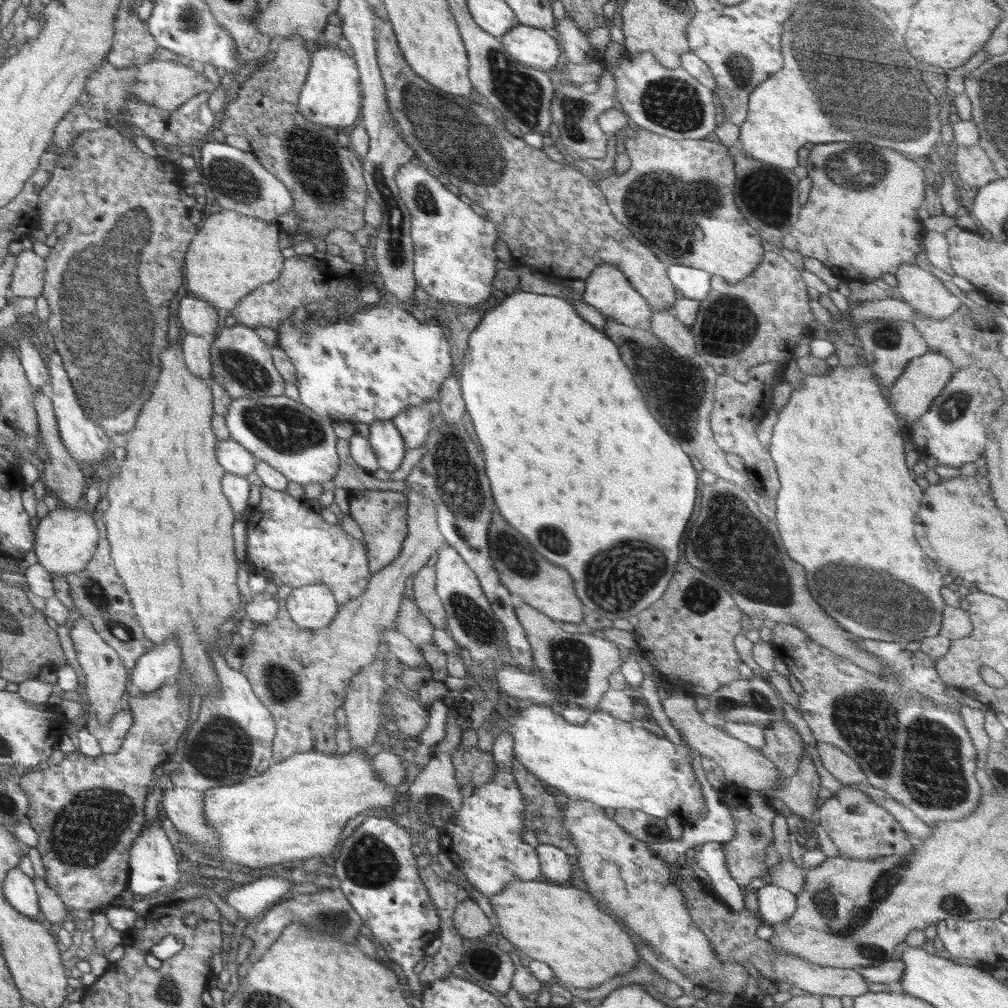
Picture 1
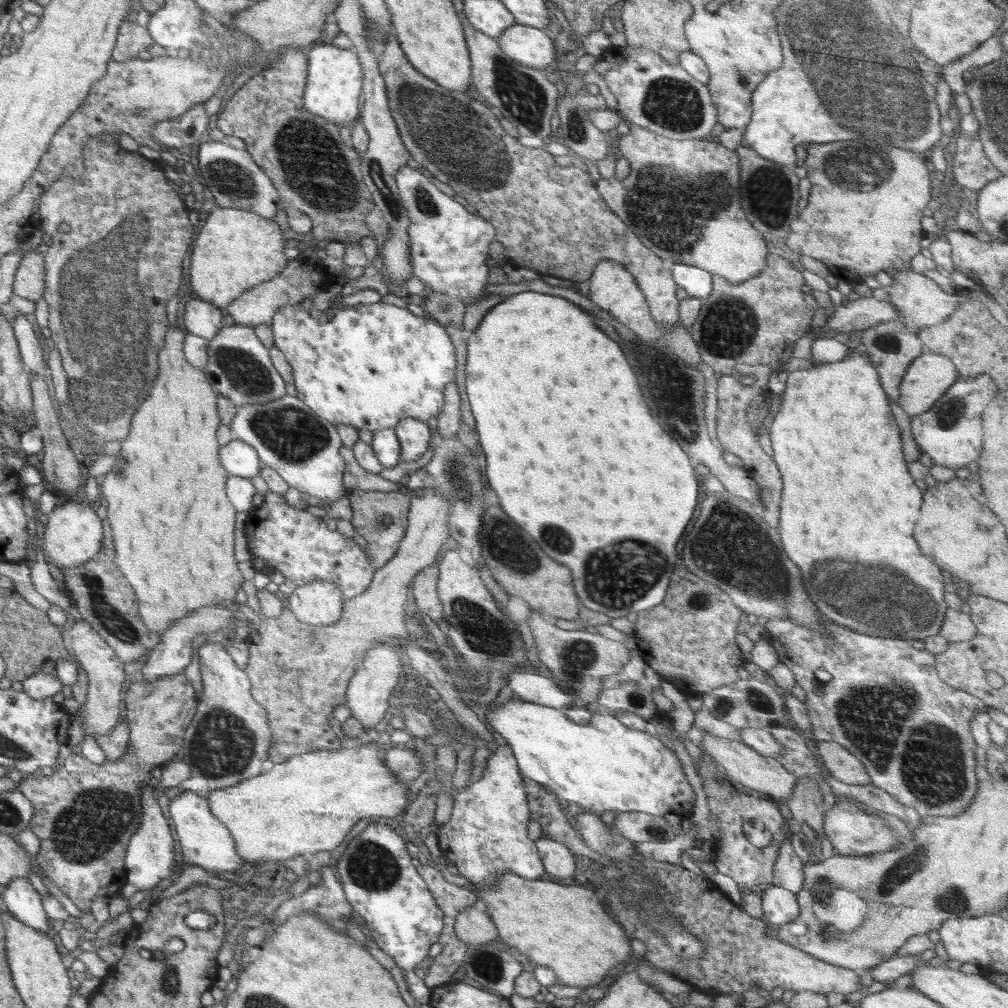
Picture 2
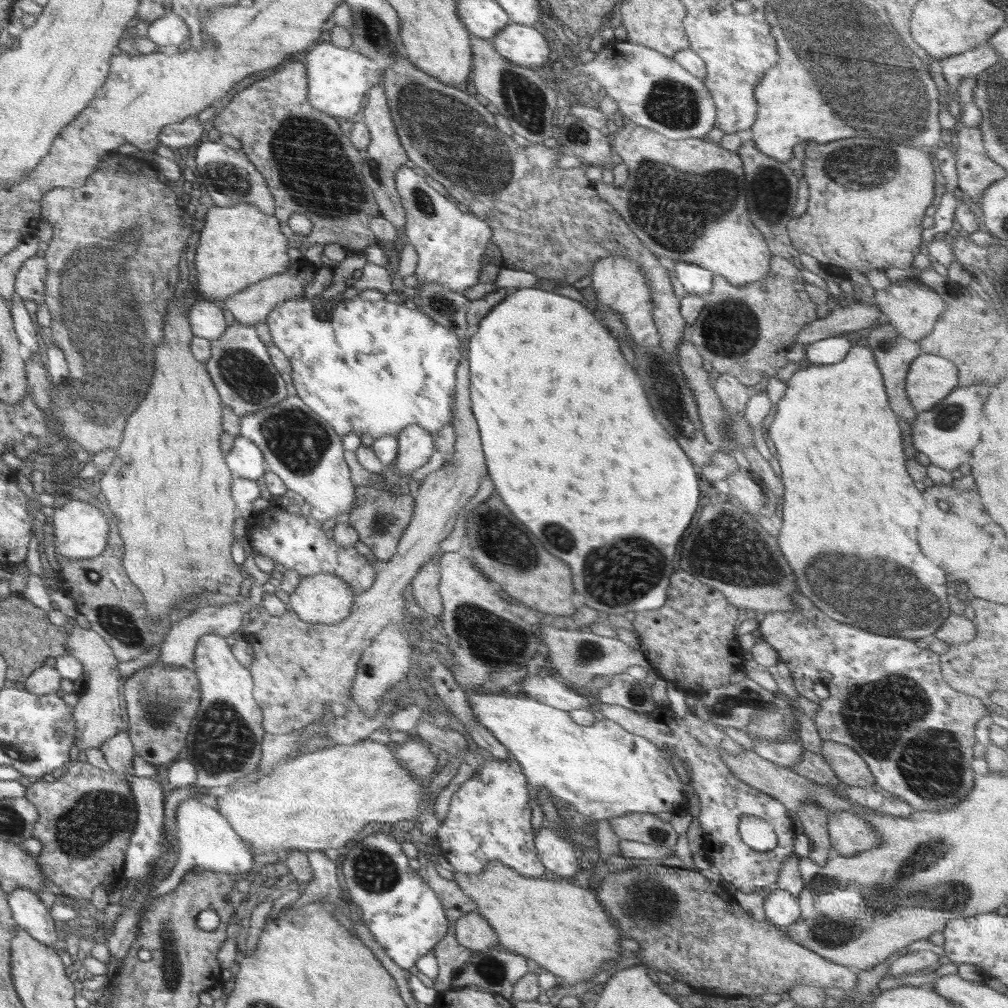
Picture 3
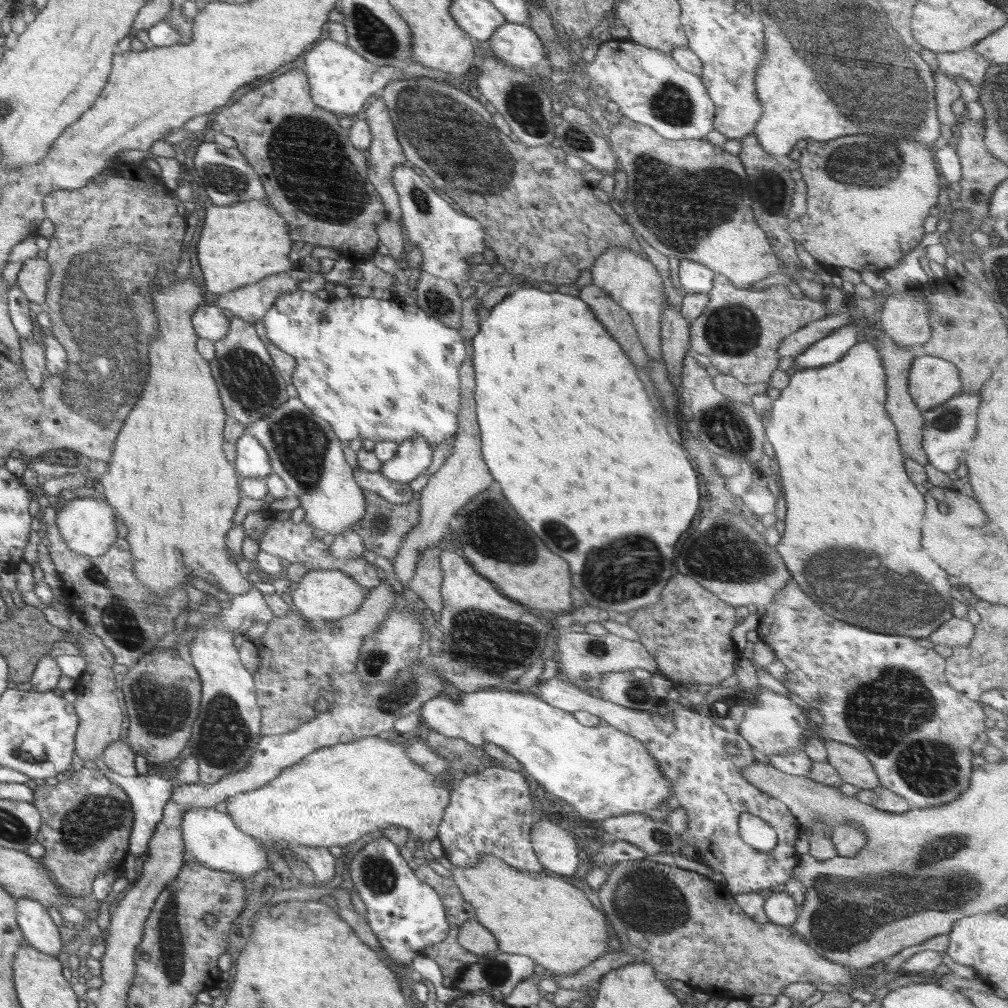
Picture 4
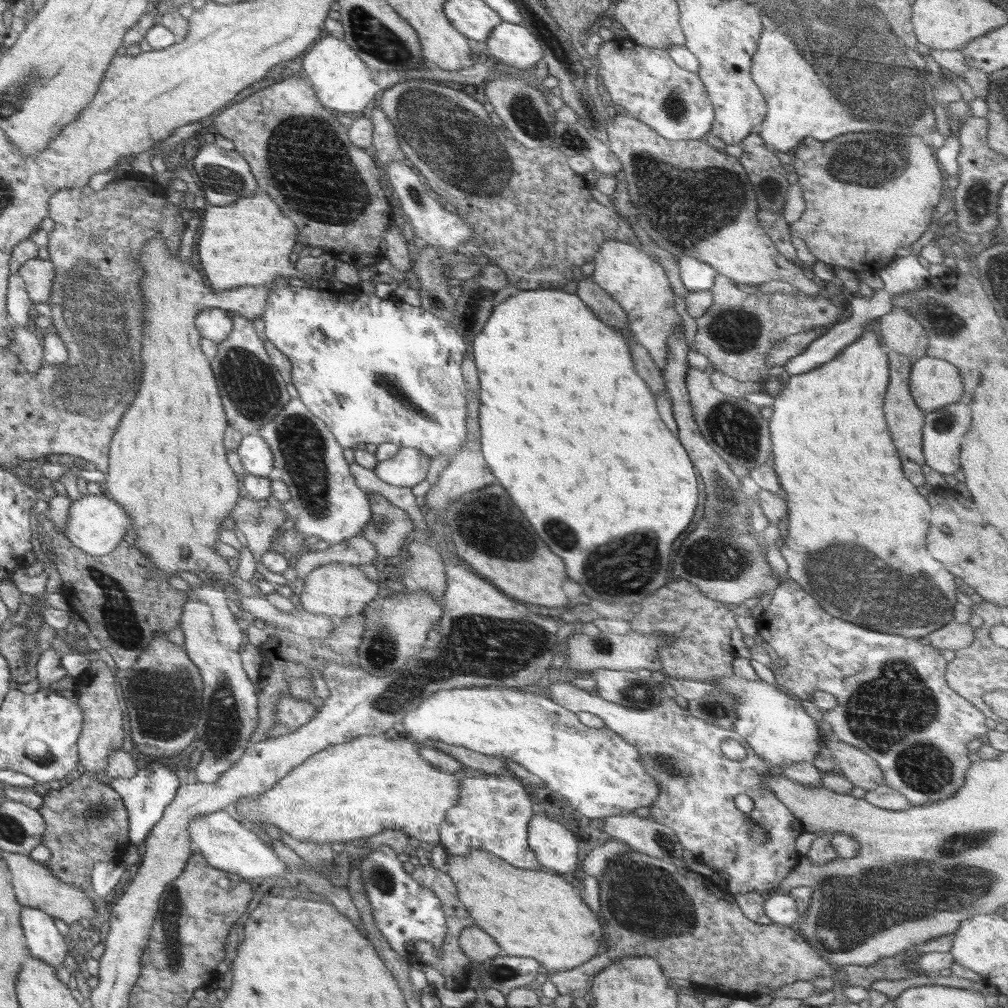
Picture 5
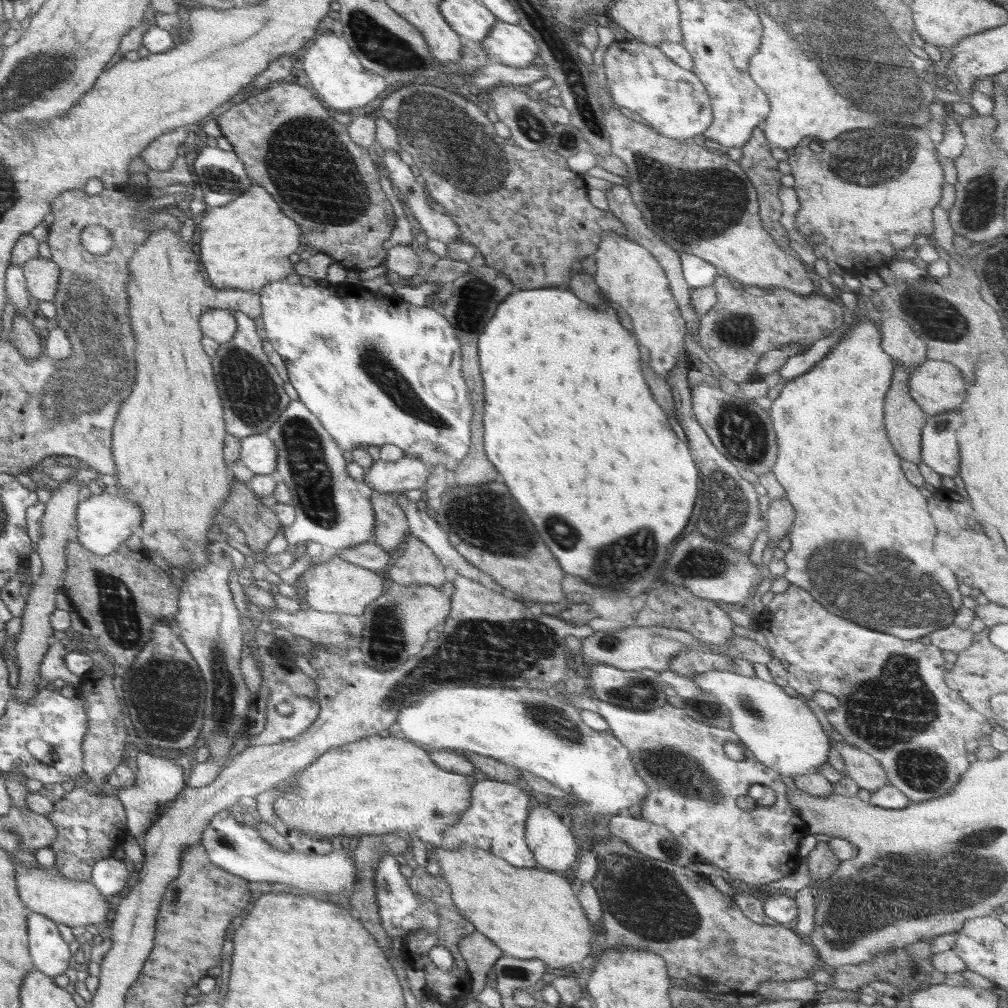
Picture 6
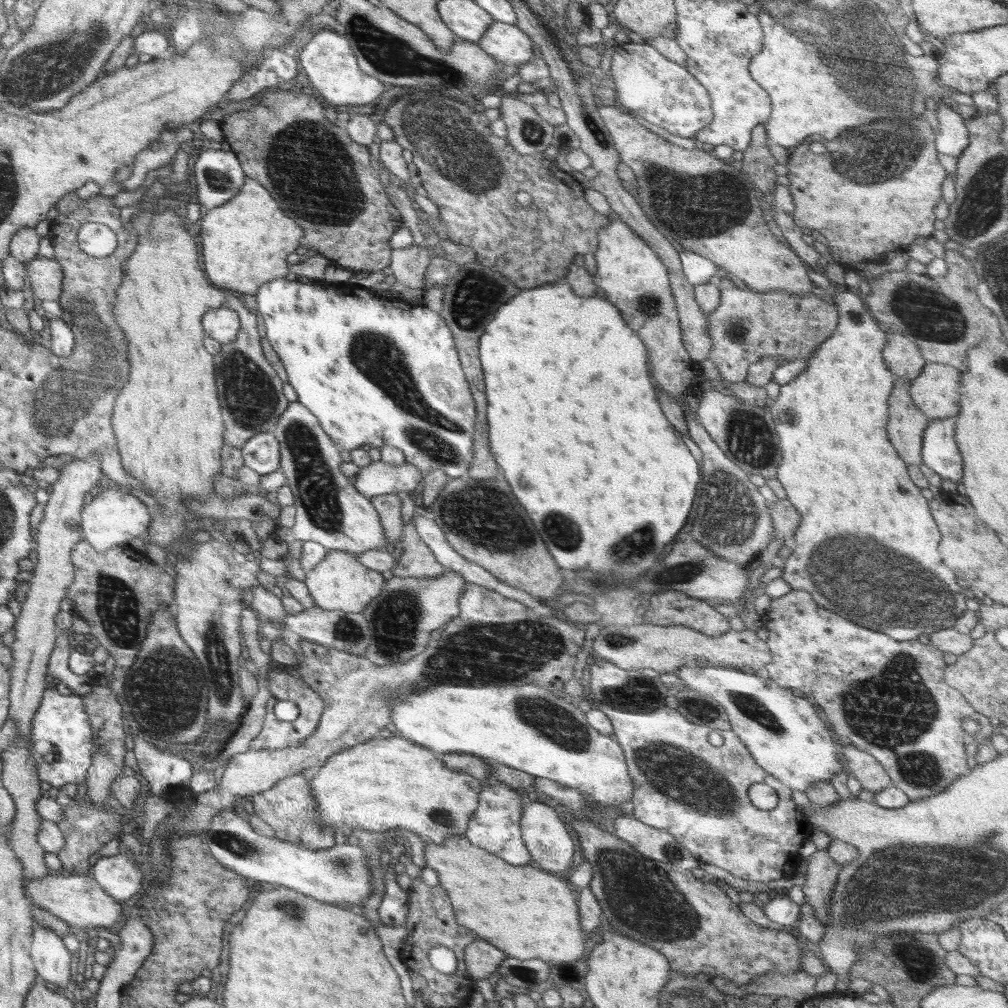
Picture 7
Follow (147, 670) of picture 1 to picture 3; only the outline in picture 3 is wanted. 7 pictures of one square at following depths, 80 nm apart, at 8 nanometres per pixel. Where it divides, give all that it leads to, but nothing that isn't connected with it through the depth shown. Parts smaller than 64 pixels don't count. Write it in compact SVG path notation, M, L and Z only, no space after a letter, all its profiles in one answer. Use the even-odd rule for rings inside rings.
M253 584L249 591L250 593L246 598L238 597L233 602L224 605L200 607L196 609L192 615L189 615L181 621L173 619L167 635L160 644L160 655L156 663L160 663L165 667L186 667L194 658L194 649L197 640L201 636L208 633L216 633L217 635L228 637L232 632L241 630L245 626L244 622L247 621L247 613L249 613L250 610L260 608L262 612L265 613L262 602L263 594L265 593L263 587L259 584Z

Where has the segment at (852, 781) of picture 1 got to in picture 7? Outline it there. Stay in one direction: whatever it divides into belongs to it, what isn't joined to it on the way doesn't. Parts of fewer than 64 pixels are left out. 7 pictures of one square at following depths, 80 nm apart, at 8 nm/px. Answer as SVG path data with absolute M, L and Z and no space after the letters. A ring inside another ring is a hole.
M853 745L842 746L840 751L848 761L844 767L851 770L853 776L860 782L862 789L876 794L892 785L884 767L870 754Z

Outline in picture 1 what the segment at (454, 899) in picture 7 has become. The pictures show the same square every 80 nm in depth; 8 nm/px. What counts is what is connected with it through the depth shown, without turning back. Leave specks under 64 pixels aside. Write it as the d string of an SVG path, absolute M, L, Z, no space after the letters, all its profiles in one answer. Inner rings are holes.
M534 881L509 882L498 894L489 895L494 914L502 936L516 946L522 955L528 955L534 960L546 962L553 970L556 980L564 985L576 988L596 988L606 980L619 974L626 974L641 960L634 946L637 940L622 932L622 926L614 922L608 914L598 908L598 902L588 896L579 887L563 883Z

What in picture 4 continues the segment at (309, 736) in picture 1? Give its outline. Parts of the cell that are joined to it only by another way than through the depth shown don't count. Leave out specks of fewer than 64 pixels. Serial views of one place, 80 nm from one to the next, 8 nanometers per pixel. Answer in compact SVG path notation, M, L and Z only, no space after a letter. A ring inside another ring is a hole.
M465 360L458 370L460 381L460 410L458 415L459 429L455 434L452 454L445 460L445 463L428 478L426 487L417 494L420 503L418 514L418 525L412 527L403 538L398 554L392 559L392 565L396 576L404 585L411 579L418 562L421 550L428 547L439 546L443 538L448 537L452 532L448 530L452 518L458 510L466 504L474 494L486 490L494 480L482 460L480 454L480 430L476 422L476 402L474 402L474 368L472 362ZM382 578L378 586L374 586L367 594L367 598L362 601L361 607L351 616L344 617L335 621L318 621L315 626L305 624L304 619L298 612L294 610L286 616L274 617L267 623L266 633L258 640L254 639L254 646L257 646L258 656L260 657L260 665L253 676L256 686L256 698L258 698L258 706L262 710L262 736L275 736L276 734L284 734L298 729L301 725L312 720L318 713L314 708L319 690L324 689L335 694L333 686L331 686L331 672L337 673L353 673L357 670L356 663L360 656L360 647L364 644L367 634L379 630L379 624L383 618L388 616L392 609L396 609L401 604L394 592L392 586L386 583Z

